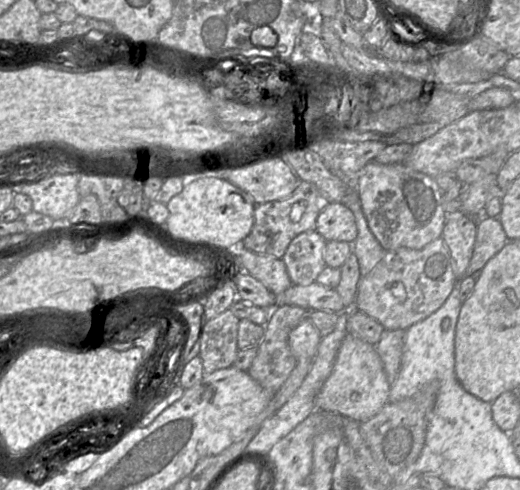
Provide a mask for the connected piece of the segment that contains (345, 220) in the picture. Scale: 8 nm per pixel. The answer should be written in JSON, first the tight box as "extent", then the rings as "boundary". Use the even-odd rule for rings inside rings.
{"extent":[315,203,358,243],"boundary":[[[329,203],[318,215],[315,230],[326,241],[353,243],[358,236],[355,216],[343,203]]]}

